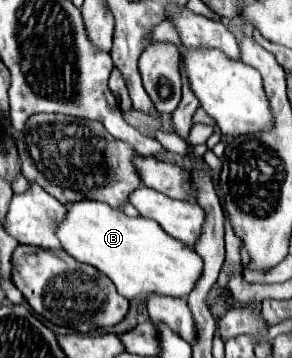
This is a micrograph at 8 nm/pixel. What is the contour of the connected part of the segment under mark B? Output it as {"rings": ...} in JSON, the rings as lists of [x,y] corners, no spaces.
{"rings":[[[82,199],[68,203],[64,219],[56,223],[56,237],[68,255],[104,273],[126,299],[150,293],[184,299],[202,273],[198,253],[166,235],[156,221],[144,217],[132,219],[102,201]]]}

